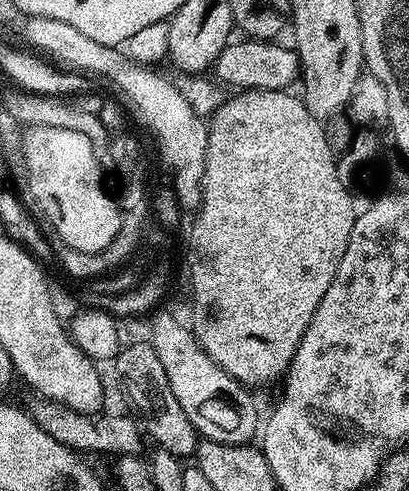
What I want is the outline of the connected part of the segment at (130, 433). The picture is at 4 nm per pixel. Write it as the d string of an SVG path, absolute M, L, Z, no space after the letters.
M35 398L35 403L28 407L28 414L34 418L36 425L48 433L48 437L56 437L64 446L69 447L75 453L82 451L114 451L118 455L141 456L143 432L137 418L129 419L126 415L102 415L98 413L87 413L84 411L73 411L71 407L63 407L61 403Z

